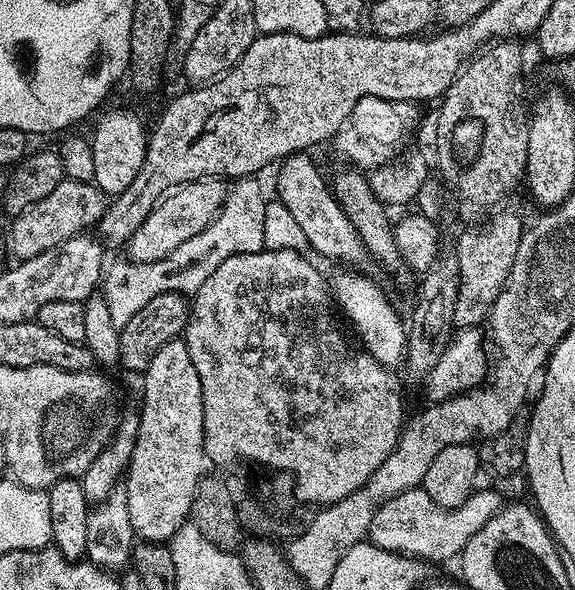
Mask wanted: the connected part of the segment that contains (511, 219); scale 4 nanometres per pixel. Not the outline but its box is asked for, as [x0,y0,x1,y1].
[454,211,524,328]

